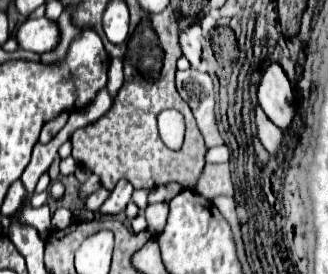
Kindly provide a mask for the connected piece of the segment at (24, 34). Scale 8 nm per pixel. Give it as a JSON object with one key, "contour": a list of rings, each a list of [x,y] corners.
{"contour":[[[36,18],[36,20],[26,20],[18,32],[16,40],[22,50],[30,52],[46,52],[52,50],[54,44],[58,44],[60,32],[56,28],[56,22],[50,22],[46,18]]]}

